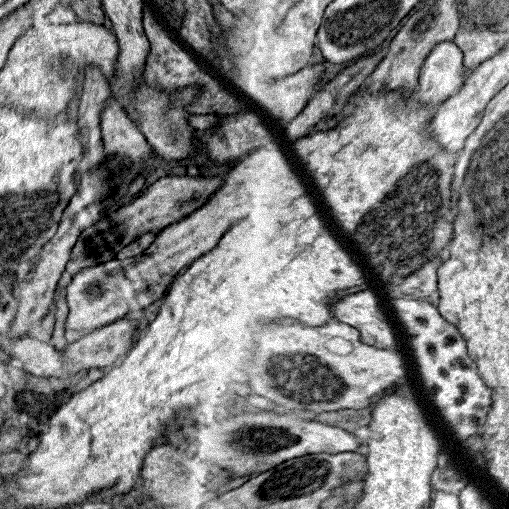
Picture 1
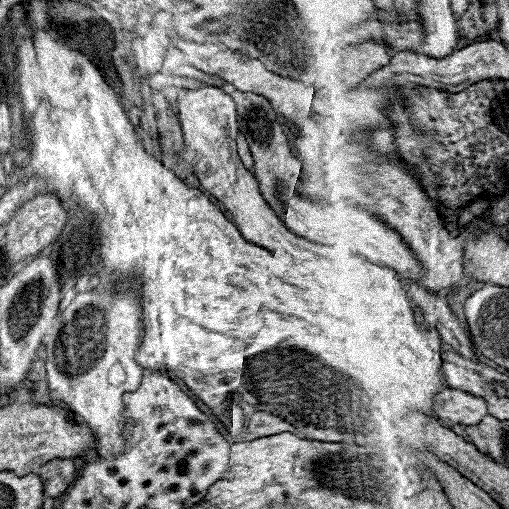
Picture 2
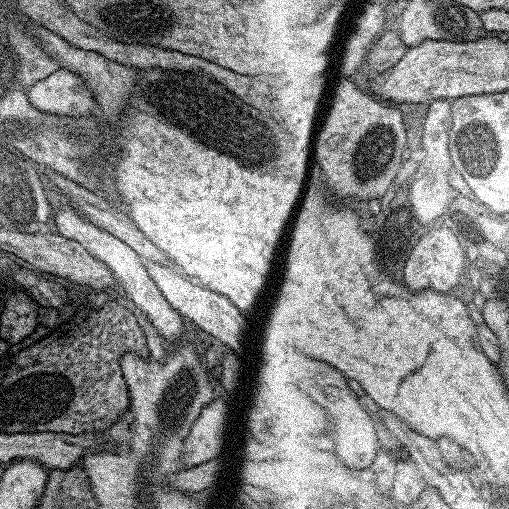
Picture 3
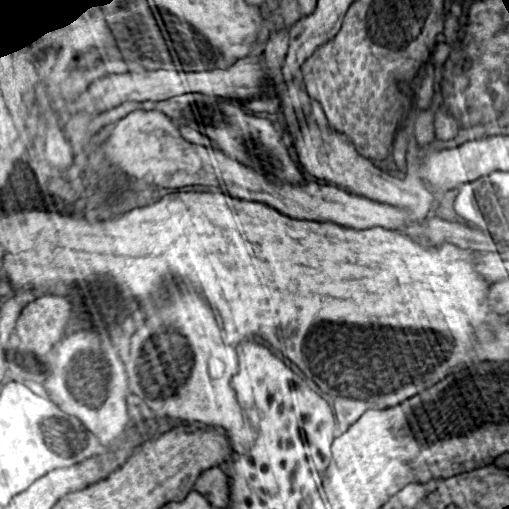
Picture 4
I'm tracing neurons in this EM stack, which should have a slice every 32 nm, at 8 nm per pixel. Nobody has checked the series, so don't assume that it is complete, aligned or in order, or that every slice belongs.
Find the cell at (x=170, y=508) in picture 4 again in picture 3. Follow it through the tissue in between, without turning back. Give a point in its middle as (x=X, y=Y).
(x=426, y=19)

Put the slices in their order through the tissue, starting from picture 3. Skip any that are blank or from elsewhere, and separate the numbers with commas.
3, 1, 2, 4

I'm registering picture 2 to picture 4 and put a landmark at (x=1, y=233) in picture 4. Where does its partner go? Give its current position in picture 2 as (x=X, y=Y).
(x=52, y=65)

